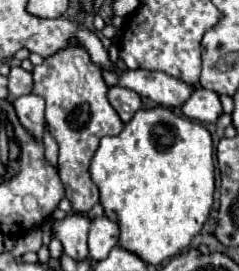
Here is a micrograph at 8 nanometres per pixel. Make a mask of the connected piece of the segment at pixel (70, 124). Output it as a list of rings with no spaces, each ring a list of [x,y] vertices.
[[[73,38],[73,42],[69,42],[69,46],[65,46],[65,50],[59,50],[57,54],[45,58],[45,62],[41,66],[35,66],[33,80],[35,80],[33,92],[45,98],[45,104],[47,104],[45,120],[49,124],[53,138],[59,144],[59,176],[65,186],[65,196],[71,202],[73,210],[89,210],[99,202],[99,188],[93,184],[93,180],[89,176],[91,158],[99,146],[101,136],[113,136],[123,130],[121,118],[117,116],[117,112],[113,110],[113,106],[107,100],[107,84],[103,82],[101,70],[99,70],[99,66],[93,66],[93,62],[89,62],[89,54],[85,54],[85,48],[77,46],[77,38]]]

